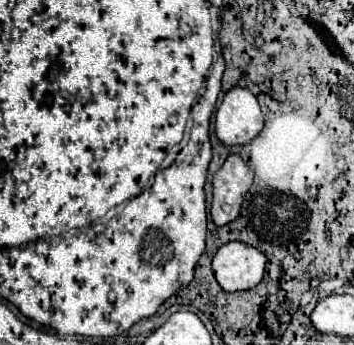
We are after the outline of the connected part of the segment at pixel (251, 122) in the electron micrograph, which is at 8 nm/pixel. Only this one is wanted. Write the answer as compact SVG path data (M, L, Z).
M232 87L218 111L214 121L216 137L224 145L246 145L264 127L260 105L248 87Z

